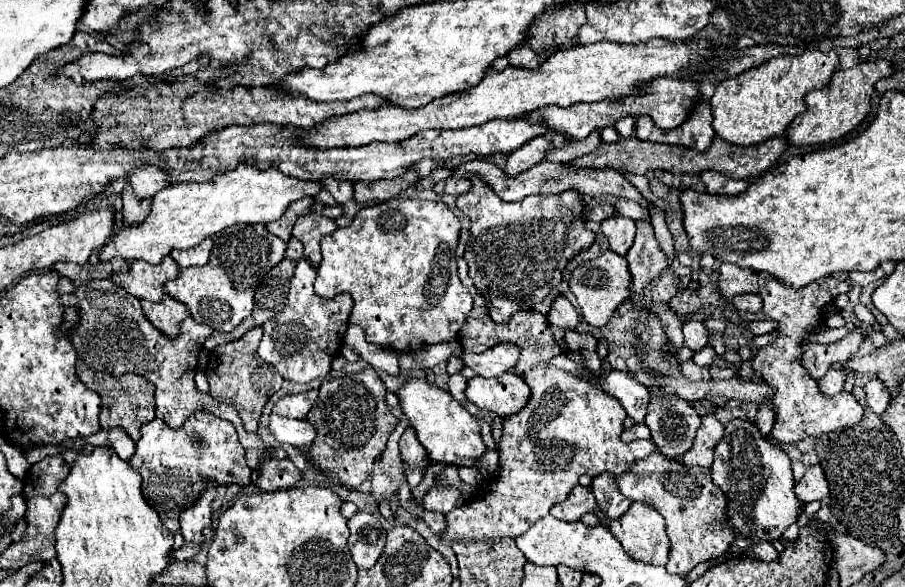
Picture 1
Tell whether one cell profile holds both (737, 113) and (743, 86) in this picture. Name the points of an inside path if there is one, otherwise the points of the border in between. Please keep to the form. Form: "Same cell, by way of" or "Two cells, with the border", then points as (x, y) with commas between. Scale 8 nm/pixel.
Same cell, by way of (741, 97)

